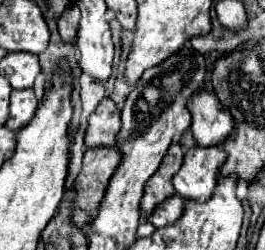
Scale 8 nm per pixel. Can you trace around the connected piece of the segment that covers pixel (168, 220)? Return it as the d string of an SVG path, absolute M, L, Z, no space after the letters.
M168 197L168 199L164 199L164 201L150 213L148 221L150 221L154 227L172 225L174 221L180 219L182 209L184 209L184 201L182 201L180 197Z

